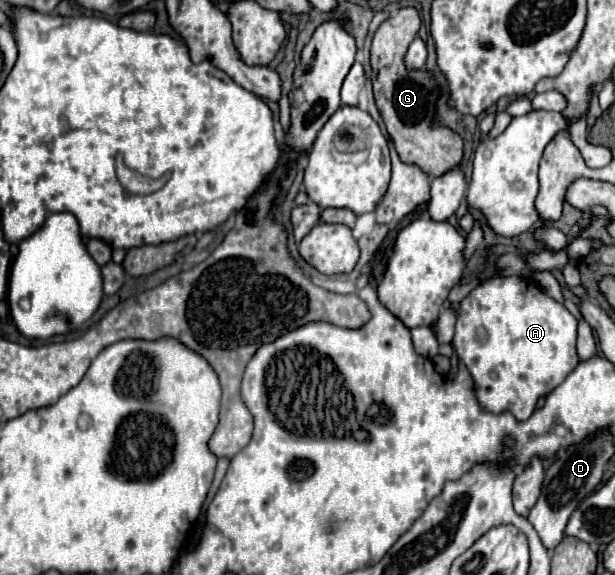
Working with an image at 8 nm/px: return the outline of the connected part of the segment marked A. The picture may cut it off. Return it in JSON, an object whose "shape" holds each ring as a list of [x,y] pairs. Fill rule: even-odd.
{"shape":[[[518,276],[494,278],[474,288],[460,304],[454,348],[458,358],[474,376],[476,396],[484,410],[496,414],[512,412],[516,420],[528,420],[536,408],[538,398],[552,392],[564,380],[566,372],[574,368],[574,364],[566,366],[566,344],[576,344],[576,330],[578,320],[566,310],[566,306],[542,292],[532,280]]]}

